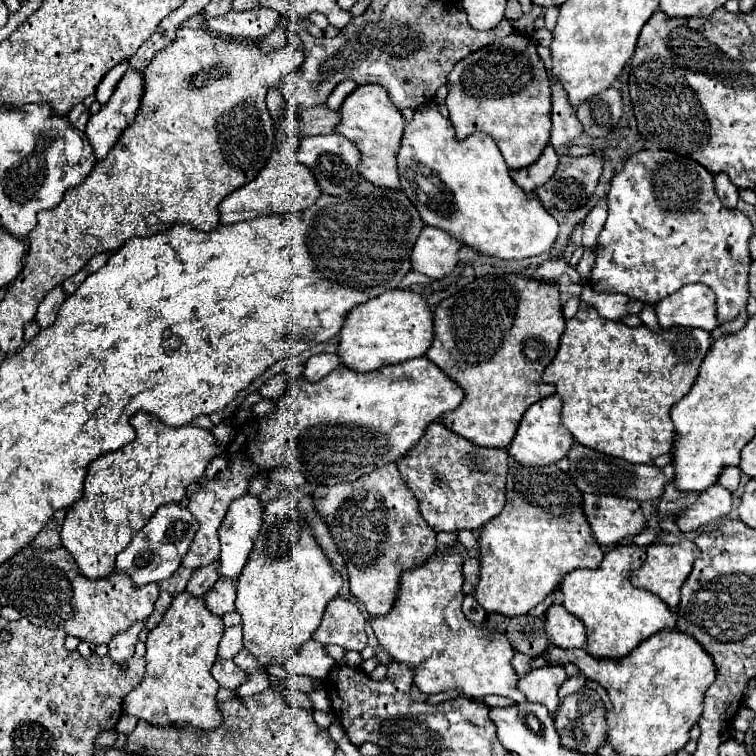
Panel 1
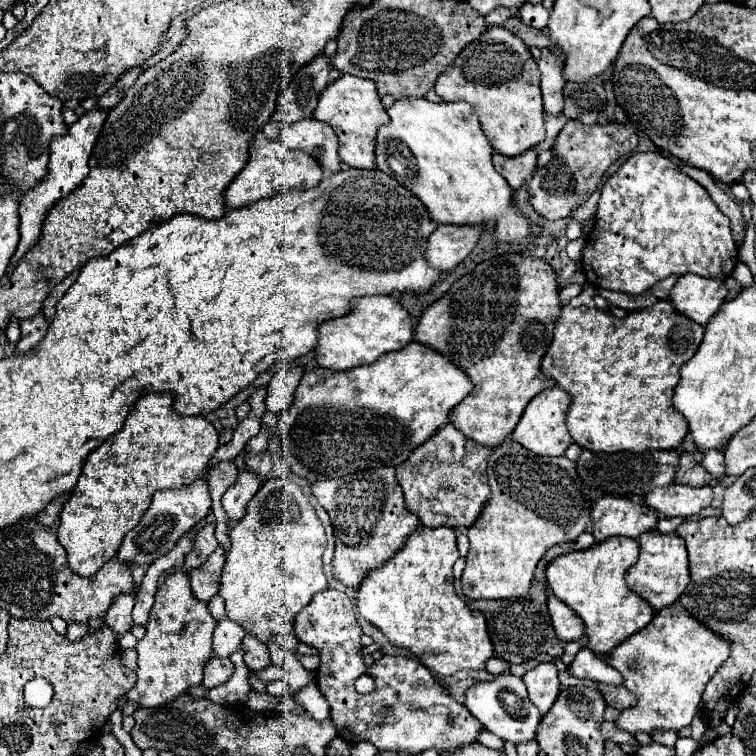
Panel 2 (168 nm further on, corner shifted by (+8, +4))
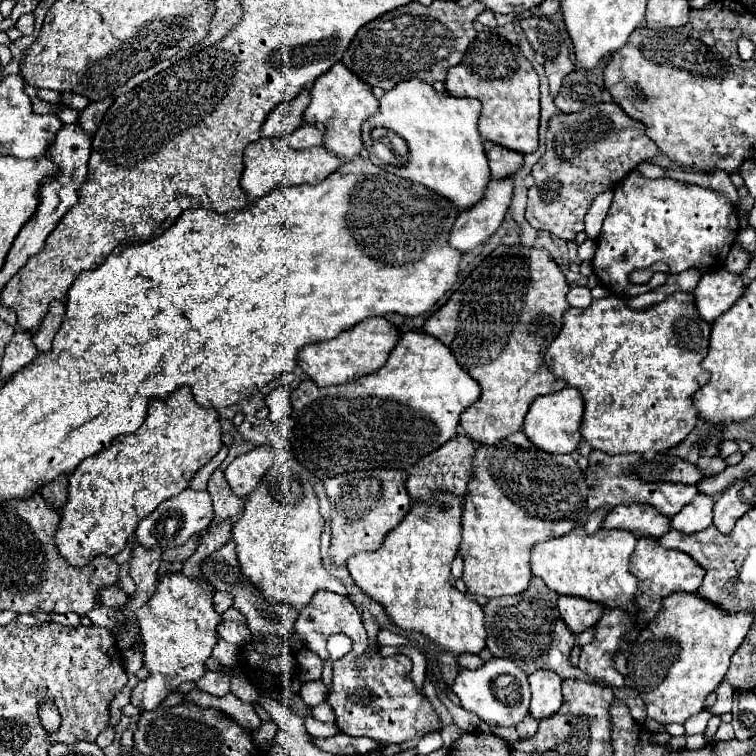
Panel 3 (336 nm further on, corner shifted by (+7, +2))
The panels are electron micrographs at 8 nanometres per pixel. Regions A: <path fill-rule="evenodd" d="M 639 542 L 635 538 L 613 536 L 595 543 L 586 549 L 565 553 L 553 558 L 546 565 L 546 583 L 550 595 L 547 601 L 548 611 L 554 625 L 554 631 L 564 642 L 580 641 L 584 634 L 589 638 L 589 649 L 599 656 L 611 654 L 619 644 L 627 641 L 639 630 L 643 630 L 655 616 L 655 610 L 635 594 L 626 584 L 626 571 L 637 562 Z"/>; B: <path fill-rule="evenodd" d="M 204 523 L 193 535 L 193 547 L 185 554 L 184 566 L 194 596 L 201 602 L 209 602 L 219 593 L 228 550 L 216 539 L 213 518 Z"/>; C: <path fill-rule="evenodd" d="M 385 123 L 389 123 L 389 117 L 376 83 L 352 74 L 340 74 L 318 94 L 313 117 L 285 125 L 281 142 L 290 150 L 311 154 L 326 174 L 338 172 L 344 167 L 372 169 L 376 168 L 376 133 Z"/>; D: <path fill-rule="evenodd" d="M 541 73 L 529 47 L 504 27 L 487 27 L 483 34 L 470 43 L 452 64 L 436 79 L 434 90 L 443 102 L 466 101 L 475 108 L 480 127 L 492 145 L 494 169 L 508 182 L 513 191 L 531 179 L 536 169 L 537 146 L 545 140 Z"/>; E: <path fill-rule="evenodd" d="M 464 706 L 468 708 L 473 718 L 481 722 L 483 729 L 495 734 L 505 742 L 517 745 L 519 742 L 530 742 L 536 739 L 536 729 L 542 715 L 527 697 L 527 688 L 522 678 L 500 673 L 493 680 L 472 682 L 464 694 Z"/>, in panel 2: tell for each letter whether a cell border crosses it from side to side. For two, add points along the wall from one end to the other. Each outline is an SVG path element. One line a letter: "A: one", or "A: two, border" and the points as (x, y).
A: two, border (550, 594), (556, 595), (583, 621), (585, 633)
B: two, border (218, 544), (202, 562), (188, 571)
C: two, border (312, 117), (325, 121), (332, 128), (338, 141), (338, 157), (344, 166)
D: two, border (493, 150), (496, 149), (505, 155), (516, 155), (530, 147), (535, 150)
E: one

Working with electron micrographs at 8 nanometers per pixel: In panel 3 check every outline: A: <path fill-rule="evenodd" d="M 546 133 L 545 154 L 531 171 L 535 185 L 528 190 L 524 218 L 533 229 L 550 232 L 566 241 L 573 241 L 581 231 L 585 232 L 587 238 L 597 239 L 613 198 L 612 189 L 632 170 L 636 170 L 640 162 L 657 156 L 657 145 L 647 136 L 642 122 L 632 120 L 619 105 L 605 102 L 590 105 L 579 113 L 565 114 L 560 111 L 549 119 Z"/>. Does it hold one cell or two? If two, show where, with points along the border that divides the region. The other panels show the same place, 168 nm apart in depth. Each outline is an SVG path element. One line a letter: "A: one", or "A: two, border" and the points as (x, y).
A: two, border (611, 190), (603, 191), (590, 203), (583, 218), (584, 230)

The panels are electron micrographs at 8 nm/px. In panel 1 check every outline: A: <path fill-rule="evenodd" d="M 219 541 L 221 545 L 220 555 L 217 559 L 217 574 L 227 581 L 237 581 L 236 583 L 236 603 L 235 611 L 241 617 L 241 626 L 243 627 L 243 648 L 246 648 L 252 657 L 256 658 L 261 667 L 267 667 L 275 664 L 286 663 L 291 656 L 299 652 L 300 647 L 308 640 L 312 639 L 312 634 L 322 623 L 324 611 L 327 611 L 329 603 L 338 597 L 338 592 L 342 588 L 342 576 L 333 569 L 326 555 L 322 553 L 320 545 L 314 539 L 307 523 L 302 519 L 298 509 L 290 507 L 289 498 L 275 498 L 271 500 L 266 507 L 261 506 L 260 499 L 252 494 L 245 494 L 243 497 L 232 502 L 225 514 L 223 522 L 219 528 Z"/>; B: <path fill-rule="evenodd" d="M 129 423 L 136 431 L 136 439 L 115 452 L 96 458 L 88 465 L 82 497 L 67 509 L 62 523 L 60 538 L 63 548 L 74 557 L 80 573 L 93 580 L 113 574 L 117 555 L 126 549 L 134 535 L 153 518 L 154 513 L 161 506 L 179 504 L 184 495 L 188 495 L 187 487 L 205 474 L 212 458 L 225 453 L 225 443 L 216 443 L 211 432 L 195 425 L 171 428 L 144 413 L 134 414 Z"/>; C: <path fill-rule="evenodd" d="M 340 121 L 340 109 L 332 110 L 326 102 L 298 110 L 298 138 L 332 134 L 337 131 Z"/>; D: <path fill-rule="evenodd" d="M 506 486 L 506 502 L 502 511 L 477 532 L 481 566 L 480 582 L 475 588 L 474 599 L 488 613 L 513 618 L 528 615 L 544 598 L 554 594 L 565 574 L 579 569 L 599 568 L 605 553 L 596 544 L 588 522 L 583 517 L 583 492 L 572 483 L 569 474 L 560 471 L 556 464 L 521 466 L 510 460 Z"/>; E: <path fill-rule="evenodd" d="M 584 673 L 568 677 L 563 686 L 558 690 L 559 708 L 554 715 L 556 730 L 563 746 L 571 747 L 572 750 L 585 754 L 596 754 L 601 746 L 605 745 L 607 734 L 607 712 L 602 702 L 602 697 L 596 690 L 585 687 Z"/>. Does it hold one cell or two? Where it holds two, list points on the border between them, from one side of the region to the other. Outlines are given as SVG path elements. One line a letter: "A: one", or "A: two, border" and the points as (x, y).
A: two, border (263, 507), (259, 533), (253, 542), (253, 547), (248, 554), (237, 581)
B: one
C: one
D: one
E: two, border (585, 687), (570, 693), (563, 702)

